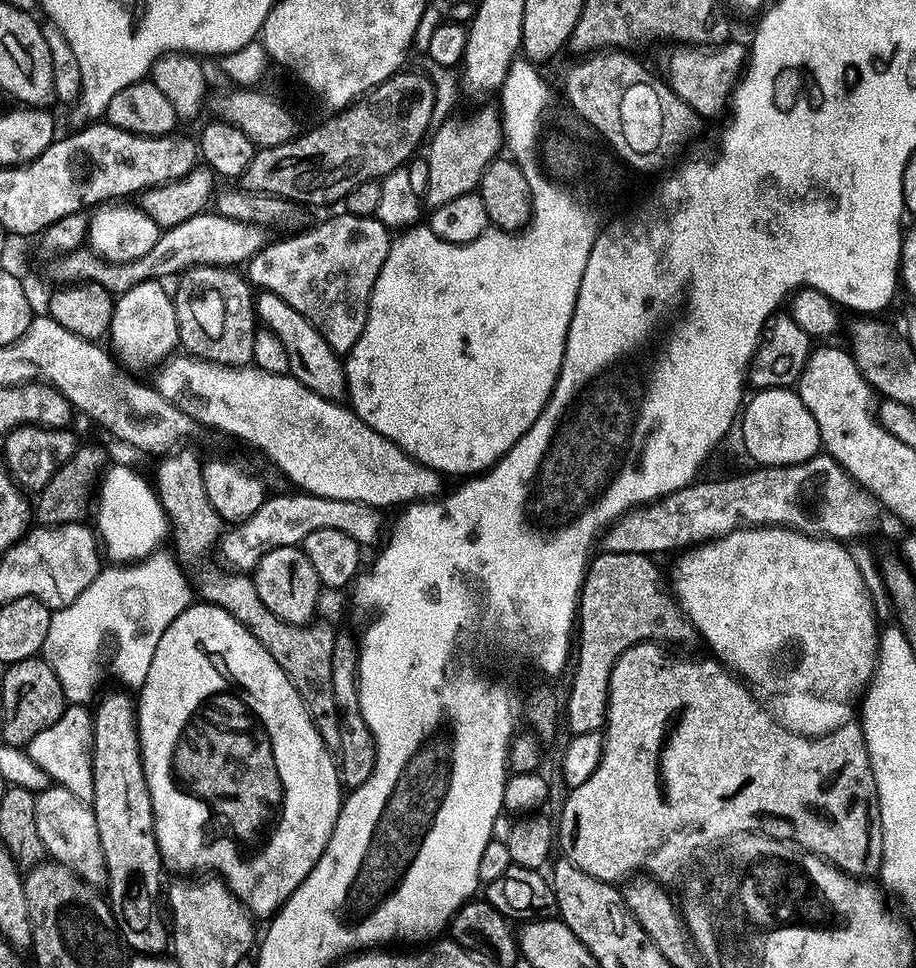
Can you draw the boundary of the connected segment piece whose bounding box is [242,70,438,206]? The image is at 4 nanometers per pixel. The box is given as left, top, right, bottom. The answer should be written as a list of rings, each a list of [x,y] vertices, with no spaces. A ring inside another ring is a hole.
[[[408,71],[395,72],[363,98],[329,115],[332,117],[325,124],[310,129],[305,136],[303,133],[297,135],[295,140],[285,144],[256,151],[250,166],[242,177],[243,187],[249,192],[277,196],[300,206],[301,204],[336,203],[339,205],[356,186],[367,180],[381,181],[392,171],[405,167],[406,162],[417,155],[416,147],[419,146],[420,139],[422,139],[422,144],[425,137],[429,135],[433,127],[432,115],[436,116],[438,112],[435,102],[435,86],[432,80],[423,71]]]

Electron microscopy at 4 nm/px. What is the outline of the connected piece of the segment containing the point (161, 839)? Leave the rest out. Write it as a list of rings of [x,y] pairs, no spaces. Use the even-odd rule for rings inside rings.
[[[196,602],[189,605],[182,614],[178,614],[178,618],[170,622],[166,634],[162,634],[158,650],[154,650],[154,658],[150,662],[150,674],[146,674],[146,682],[138,690],[138,696],[140,704],[138,700],[134,708],[136,731],[139,733],[141,762],[144,764],[146,786],[152,803],[153,832],[163,867],[169,873],[181,872],[179,875],[184,878],[193,874],[215,874],[243,902],[253,917],[268,918],[279,912],[290,894],[294,894],[294,890],[298,890],[310,870],[314,870],[318,858],[326,850],[338,822],[342,803],[337,761],[322,742],[298,690],[294,690],[282,666],[278,666],[274,658],[270,658],[262,642],[258,642],[258,638],[254,638],[252,631],[242,626],[242,622],[238,622],[233,615],[216,604]]]

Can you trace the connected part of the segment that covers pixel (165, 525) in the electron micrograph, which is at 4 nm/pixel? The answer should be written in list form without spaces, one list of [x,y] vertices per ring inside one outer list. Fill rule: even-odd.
[[[116,464],[105,471],[98,484],[100,497],[96,500],[96,524],[102,552],[112,562],[139,562],[152,555],[161,547],[160,544],[170,532],[168,515],[160,505],[156,489],[148,484],[132,468],[124,464]]]

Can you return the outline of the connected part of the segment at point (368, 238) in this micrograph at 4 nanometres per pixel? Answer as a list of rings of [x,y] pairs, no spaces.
[[[340,214],[297,236],[267,243],[248,261],[246,276],[257,289],[278,294],[298,310],[337,354],[346,354],[366,326],[370,294],[392,242],[390,230],[375,215]]]

